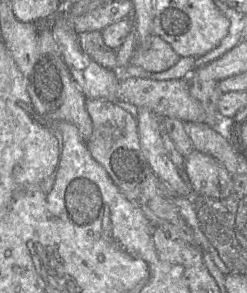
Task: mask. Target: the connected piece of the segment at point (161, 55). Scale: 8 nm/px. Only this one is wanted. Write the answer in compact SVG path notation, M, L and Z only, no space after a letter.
M152 34L135 48L129 65L140 67L150 73L158 73L174 66L180 58L167 42Z

